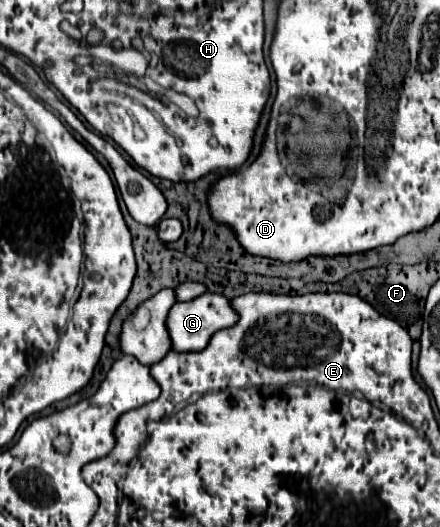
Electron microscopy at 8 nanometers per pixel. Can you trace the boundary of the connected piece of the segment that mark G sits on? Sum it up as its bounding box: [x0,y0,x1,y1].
[168,293,238,351]

